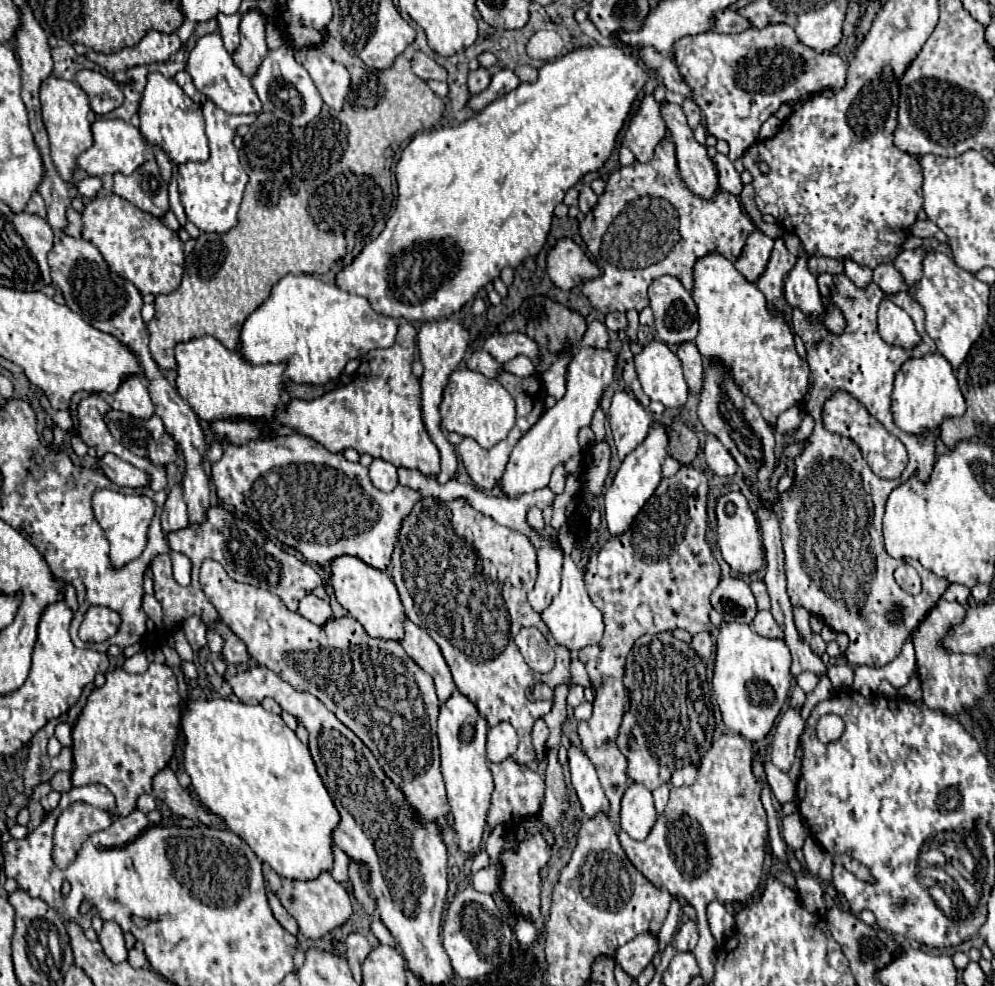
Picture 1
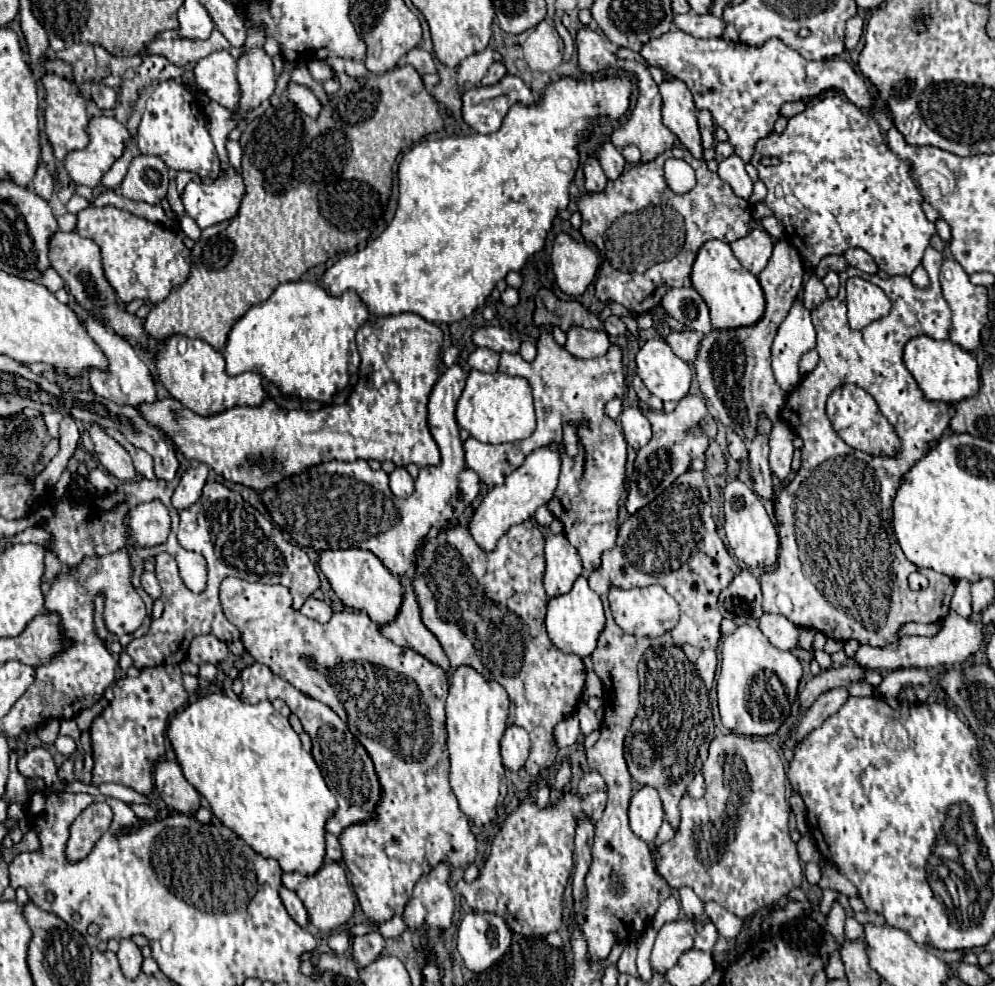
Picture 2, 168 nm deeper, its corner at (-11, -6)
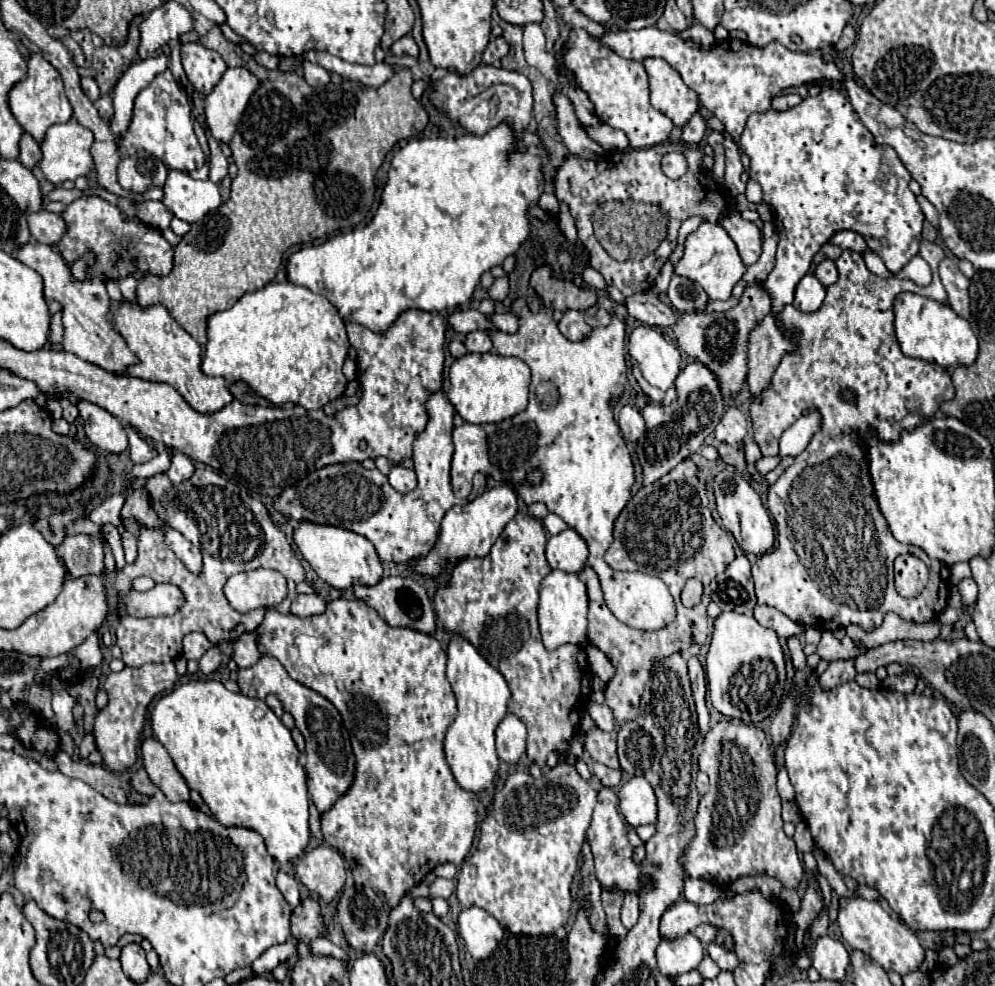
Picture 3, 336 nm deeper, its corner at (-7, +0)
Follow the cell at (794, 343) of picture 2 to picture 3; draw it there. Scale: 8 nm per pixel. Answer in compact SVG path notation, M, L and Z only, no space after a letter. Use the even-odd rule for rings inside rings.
M824 89L820 95L806 97L798 107L790 107L782 113L770 109L766 113L750 115L744 135L740 137L740 147L750 157L750 177L760 183L764 201L774 209L774 225L780 235L776 265L764 281L764 289L772 297L772 309L780 331L782 323L778 323L778 315L782 313L782 307L792 305L794 289L808 273L812 257L824 243L830 241L834 233L854 231L862 235L870 251L884 261L892 275L896 275L918 253L924 213L916 195L908 189L912 177L892 147L874 145L872 133L862 127L848 97L840 91Z

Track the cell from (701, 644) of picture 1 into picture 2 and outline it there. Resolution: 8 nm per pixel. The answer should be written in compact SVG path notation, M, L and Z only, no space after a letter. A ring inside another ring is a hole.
M706 649L702 651L702 655L696 659L696 669L706 685L706 693L710 693L712 683L714 683L714 671L716 671L716 651L714 649Z

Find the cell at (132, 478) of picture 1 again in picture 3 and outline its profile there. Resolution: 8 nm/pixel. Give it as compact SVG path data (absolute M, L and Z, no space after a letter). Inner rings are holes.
M80 401L78 411L80 411L80 417L84 419L86 437L98 449L104 449L112 455L122 455L128 449L124 427L114 415L110 415L106 409L88 401Z

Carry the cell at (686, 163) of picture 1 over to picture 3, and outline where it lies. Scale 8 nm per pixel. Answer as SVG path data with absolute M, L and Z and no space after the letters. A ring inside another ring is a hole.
M646 59L644 67L650 77L652 107L672 119L676 127L684 127L698 111L698 95L664 59Z

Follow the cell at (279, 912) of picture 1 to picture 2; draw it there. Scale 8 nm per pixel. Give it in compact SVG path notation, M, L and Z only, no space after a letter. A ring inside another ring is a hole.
M282 887L282 889L280 889L280 899L282 899L288 915L290 915L300 927L306 927L306 923L308 923L308 913L306 913L300 897L298 897L294 891Z

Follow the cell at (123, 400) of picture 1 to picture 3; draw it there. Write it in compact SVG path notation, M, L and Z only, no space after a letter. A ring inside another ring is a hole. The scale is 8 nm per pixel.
M28 243L22 245L18 251L18 259L32 267L38 275L44 279L44 295L48 301L56 299L62 303L62 321L64 321L64 343L62 347L66 351L72 351L80 359L102 367L104 371L126 375L128 367L138 363L138 357L126 347L126 341L118 331L114 331L114 323L110 323L110 297L106 293L106 287L100 279L78 283L70 275L70 267L62 259L62 255L48 245L40 243Z

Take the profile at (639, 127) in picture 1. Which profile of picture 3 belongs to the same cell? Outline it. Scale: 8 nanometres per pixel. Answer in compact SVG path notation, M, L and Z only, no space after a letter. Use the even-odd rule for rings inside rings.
M576 27L570 31L570 43L568 51L562 55L562 63L566 69L572 69L578 85L588 93L598 117L606 125L624 131L630 139L630 147L646 149L664 143L670 137L674 125L666 115L650 105L650 85L642 63L616 55L608 47L602 47L602 43L598 43L598 39L594 39L586 29Z

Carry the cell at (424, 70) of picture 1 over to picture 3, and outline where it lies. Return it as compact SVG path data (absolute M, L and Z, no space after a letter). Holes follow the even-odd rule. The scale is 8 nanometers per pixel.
M406 35L402 39L398 39L392 47L390 47L390 53L396 55L396 57L402 57L402 55L410 55L410 57L418 57L418 45L416 41L412 39L412 35Z

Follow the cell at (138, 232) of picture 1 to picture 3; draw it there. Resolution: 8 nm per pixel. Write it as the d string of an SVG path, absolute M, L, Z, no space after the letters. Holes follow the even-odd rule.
M80 197L72 201L62 213L66 221L66 235L58 243L58 251L64 261L72 265L84 253L92 253L96 259L86 269L86 279L120 281L122 277L142 279L142 275L166 277L174 267L174 247L164 239L162 231L144 225L138 217L128 217L116 205L100 197Z

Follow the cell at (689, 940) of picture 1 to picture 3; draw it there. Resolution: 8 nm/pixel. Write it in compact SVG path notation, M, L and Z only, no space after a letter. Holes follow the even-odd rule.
M704 923L704 925L696 927L696 931L694 931L694 935L696 935L704 945L712 943L712 941L716 939L716 933L718 933L718 929L716 929L716 927L710 927L708 923Z

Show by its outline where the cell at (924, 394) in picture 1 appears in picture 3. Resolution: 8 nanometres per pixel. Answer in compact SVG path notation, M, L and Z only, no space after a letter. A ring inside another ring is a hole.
M902 293L896 297L896 337L900 349L906 357L912 359L926 359L928 363L940 365L942 369L950 367L968 367L974 363L978 355L978 339L972 333L966 319L960 319L950 307L944 307L928 297Z

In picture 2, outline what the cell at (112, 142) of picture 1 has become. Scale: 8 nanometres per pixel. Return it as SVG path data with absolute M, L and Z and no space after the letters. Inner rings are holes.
M102 115L102 117L92 117L88 121L86 133L88 133L88 139L90 139L88 145L84 149L76 149L76 151L66 153L64 167L66 167L72 183L86 185L86 187L96 187L100 183L102 175L110 169L110 165L122 155L124 145L130 139L130 131L122 123L118 123L116 119Z

